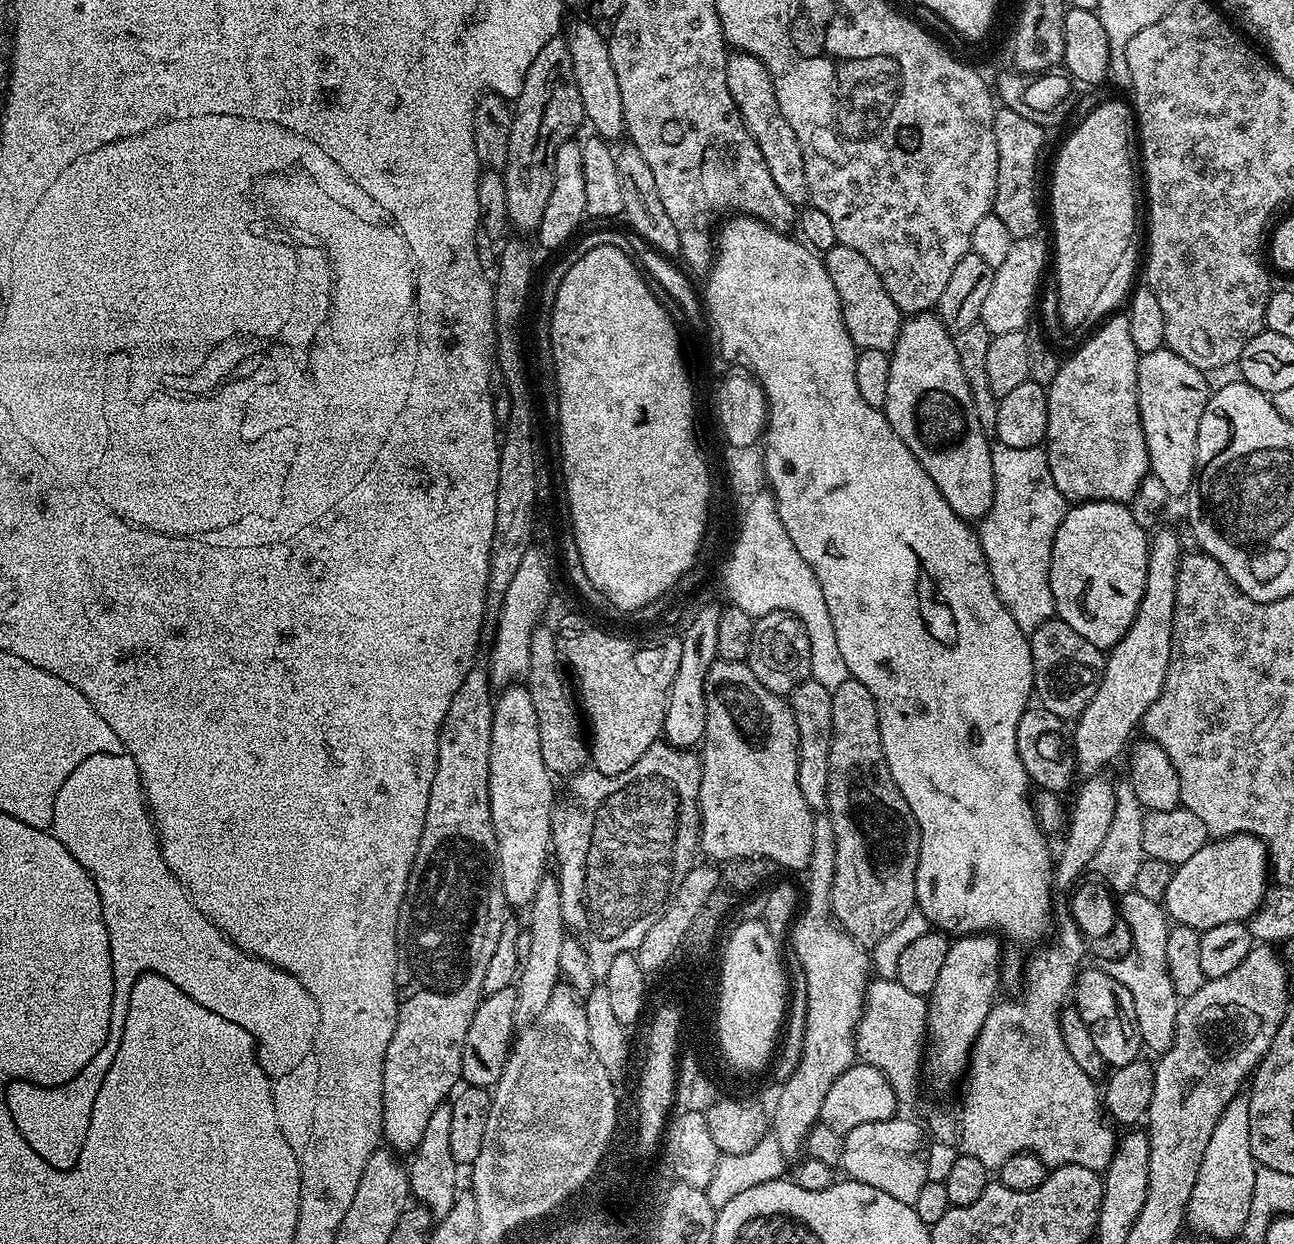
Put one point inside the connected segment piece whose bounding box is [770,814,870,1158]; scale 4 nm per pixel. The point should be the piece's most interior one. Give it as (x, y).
(836, 966)

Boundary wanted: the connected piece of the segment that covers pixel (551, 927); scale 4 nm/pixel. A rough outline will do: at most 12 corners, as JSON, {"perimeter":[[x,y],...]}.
{"perimeter":[[555,875],[526,909],[530,958],[514,981],[516,1023],[532,1024],[562,980],[566,925]]}

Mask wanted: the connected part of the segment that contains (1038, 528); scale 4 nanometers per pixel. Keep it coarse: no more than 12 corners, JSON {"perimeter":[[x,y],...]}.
{"perimeter":[[1043,447],[992,450],[978,524],[998,598],[1025,634],[1053,619],[1066,501]]}

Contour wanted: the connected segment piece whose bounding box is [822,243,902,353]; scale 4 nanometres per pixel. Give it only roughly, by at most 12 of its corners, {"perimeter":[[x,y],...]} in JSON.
{"perimeter":[[858,250],[822,259],[857,349],[891,353],[902,313]]}

